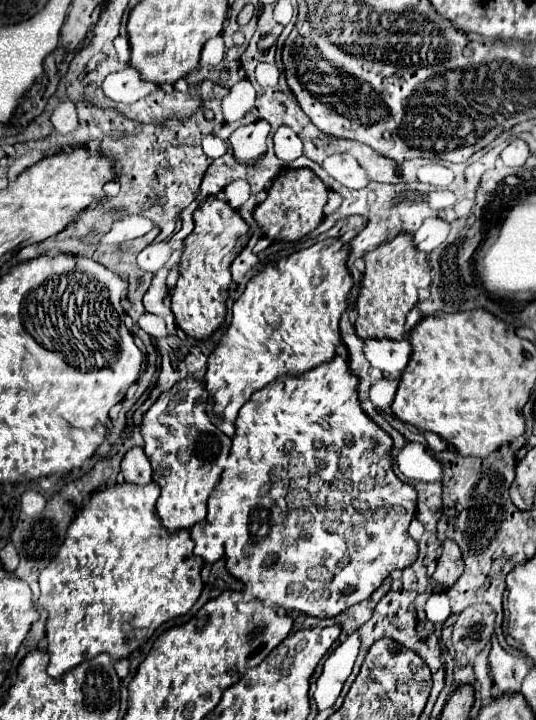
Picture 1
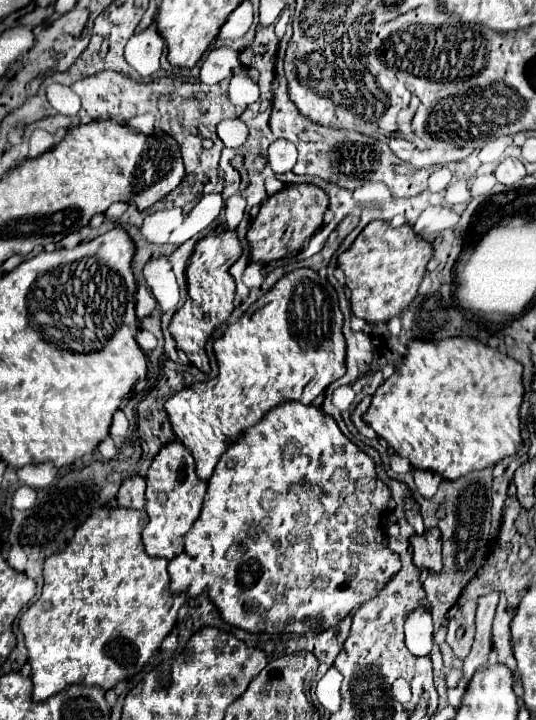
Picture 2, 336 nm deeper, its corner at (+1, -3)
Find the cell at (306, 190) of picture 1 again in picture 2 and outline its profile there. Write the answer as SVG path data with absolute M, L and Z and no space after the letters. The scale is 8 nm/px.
M290 184L284 186L284 190L280 190L278 194L268 196L262 202L258 216L252 220L246 234L250 244L250 260L268 264L298 254L304 242L320 228L326 210L328 210L326 192L312 184Z

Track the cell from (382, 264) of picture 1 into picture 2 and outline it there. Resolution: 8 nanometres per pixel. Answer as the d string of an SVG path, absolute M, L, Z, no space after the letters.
M370 222L354 244L338 256L338 268L346 274L346 286L352 292L350 308L354 316L370 324L388 322L398 316L414 300L432 254L432 244L418 236L412 226L402 224L394 228L388 222Z

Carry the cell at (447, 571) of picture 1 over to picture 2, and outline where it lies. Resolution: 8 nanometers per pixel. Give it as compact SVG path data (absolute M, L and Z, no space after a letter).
M430 528L422 536L412 534L410 544L414 548L414 566L420 570L434 570L438 572L442 568L442 542L440 542L440 530Z

